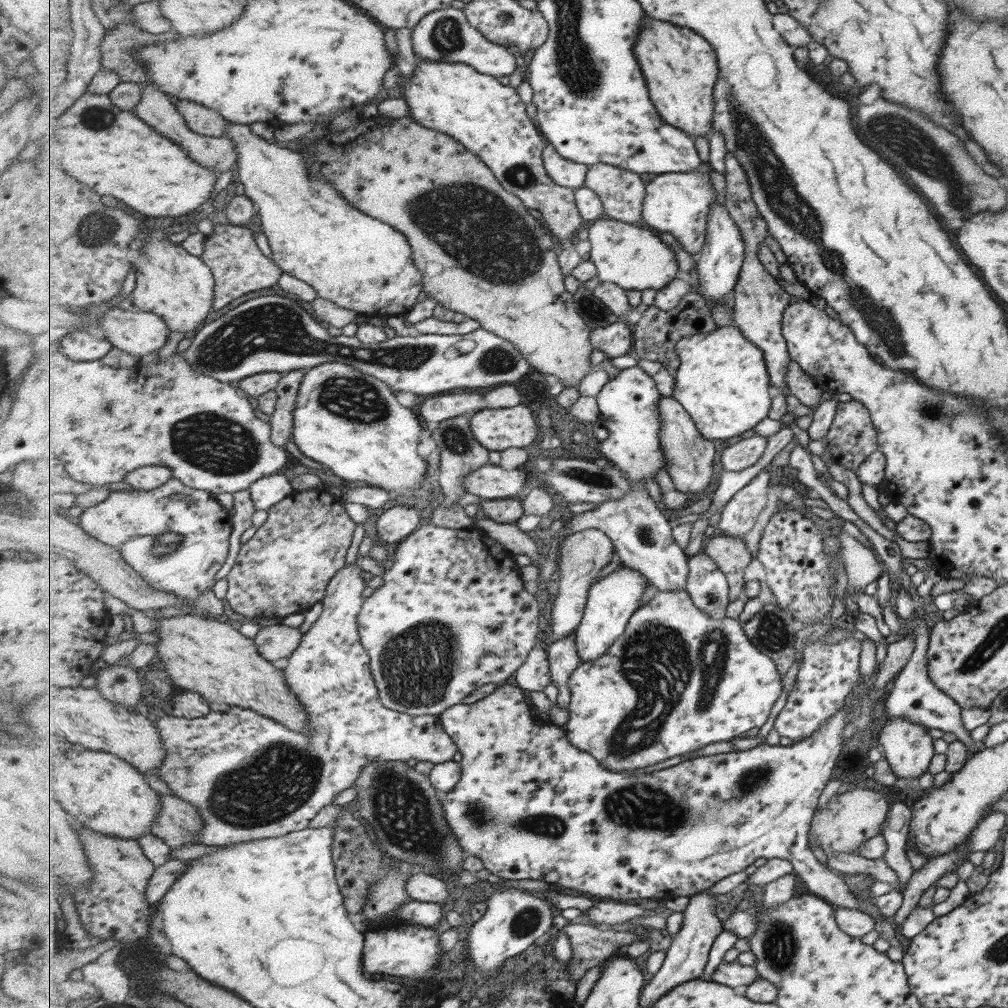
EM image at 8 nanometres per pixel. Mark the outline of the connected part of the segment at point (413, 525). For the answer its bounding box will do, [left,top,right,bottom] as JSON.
[376,506,425,549]

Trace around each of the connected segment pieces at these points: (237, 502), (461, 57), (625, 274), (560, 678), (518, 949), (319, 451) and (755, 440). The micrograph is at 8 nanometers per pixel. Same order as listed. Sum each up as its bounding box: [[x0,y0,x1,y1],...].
[[217,489,257,580],[413,7,517,78],[587,217,679,292],[547,632,582,709],[468,873,557,972],[292,362,429,500],[720,436,769,472]]

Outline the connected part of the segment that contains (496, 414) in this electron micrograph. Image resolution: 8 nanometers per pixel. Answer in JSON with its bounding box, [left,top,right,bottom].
[470,405,539,450]

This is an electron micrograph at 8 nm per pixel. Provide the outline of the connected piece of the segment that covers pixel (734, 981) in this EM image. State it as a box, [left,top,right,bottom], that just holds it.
[711,960,761,990]

